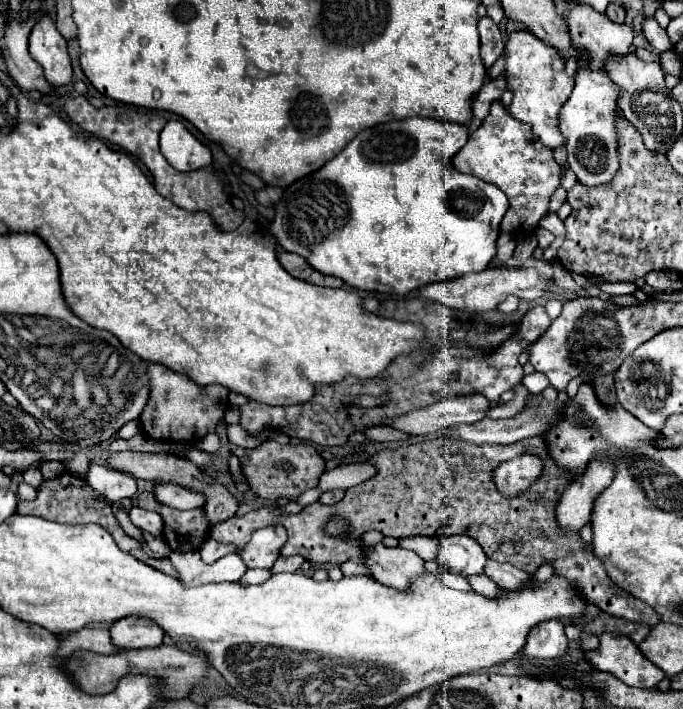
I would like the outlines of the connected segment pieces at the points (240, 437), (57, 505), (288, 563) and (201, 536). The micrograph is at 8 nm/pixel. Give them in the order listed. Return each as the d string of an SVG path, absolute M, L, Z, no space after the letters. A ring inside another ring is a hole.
M230 425L230 427L228 427L230 443L236 443L236 445L240 445L240 447L258 447L258 445L266 439L268 433L270 433L270 431L262 431L258 437L250 437L240 425Z
M62 473L58 477L44 479L36 487L36 491L38 491L38 497L34 501L18 501L18 513L22 513L22 515L38 515L38 517L44 517L44 519L50 519L50 521L58 521L58 523L98 523L114 537L116 545L122 551L132 551L132 549L142 547L142 541L136 541L136 539L128 537L122 531L122 527L118 525L116 517L112 515L112 503L106 497L98 495L94 489L90 489L88 483L82 477L72 475L68 479L68 483L64 485L64 473Z
M300 555L296 557L278 557L278 561L274 563L272 567L272 573L282 573L282 571L290 571L290 573L296 573L300 569L300 565L304 563L304 559Z
M142 491L138 495L138 507L150 509L164 519L164 539L172 551L196 551L208 537L208 519L204 509L178 511L158 503L152 491Z

